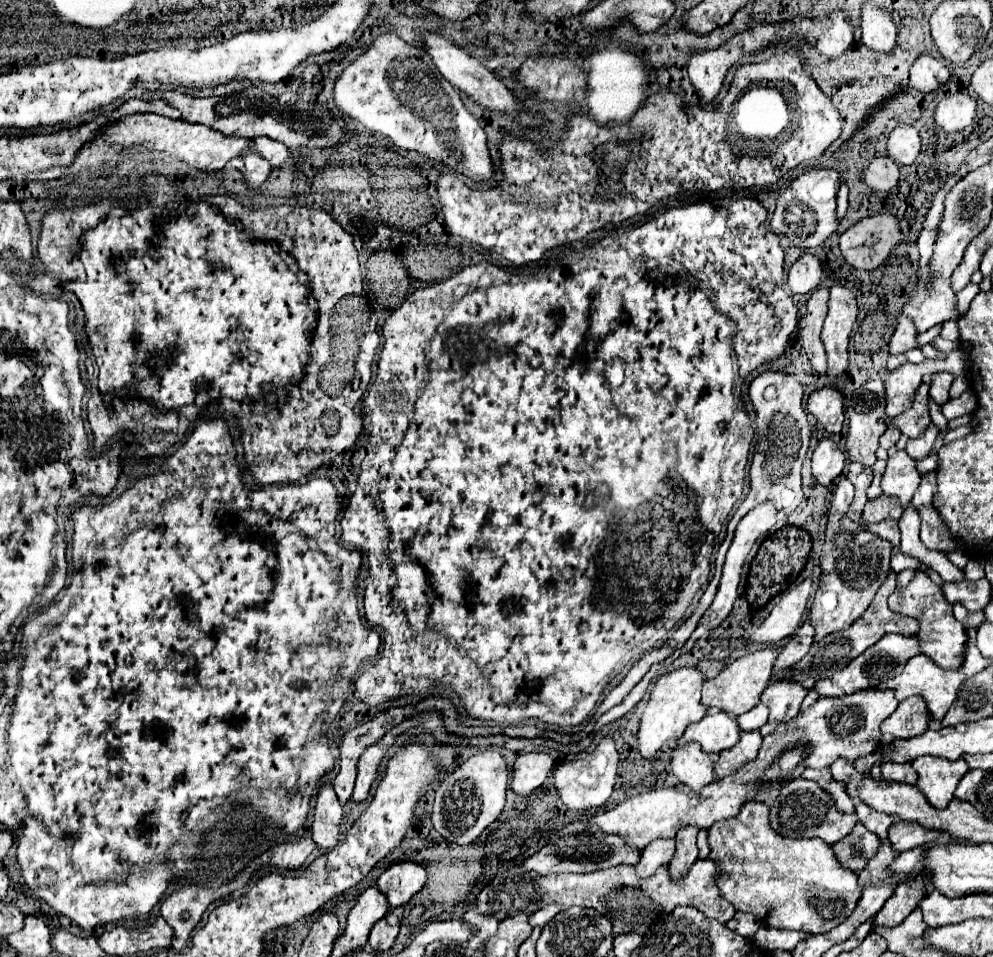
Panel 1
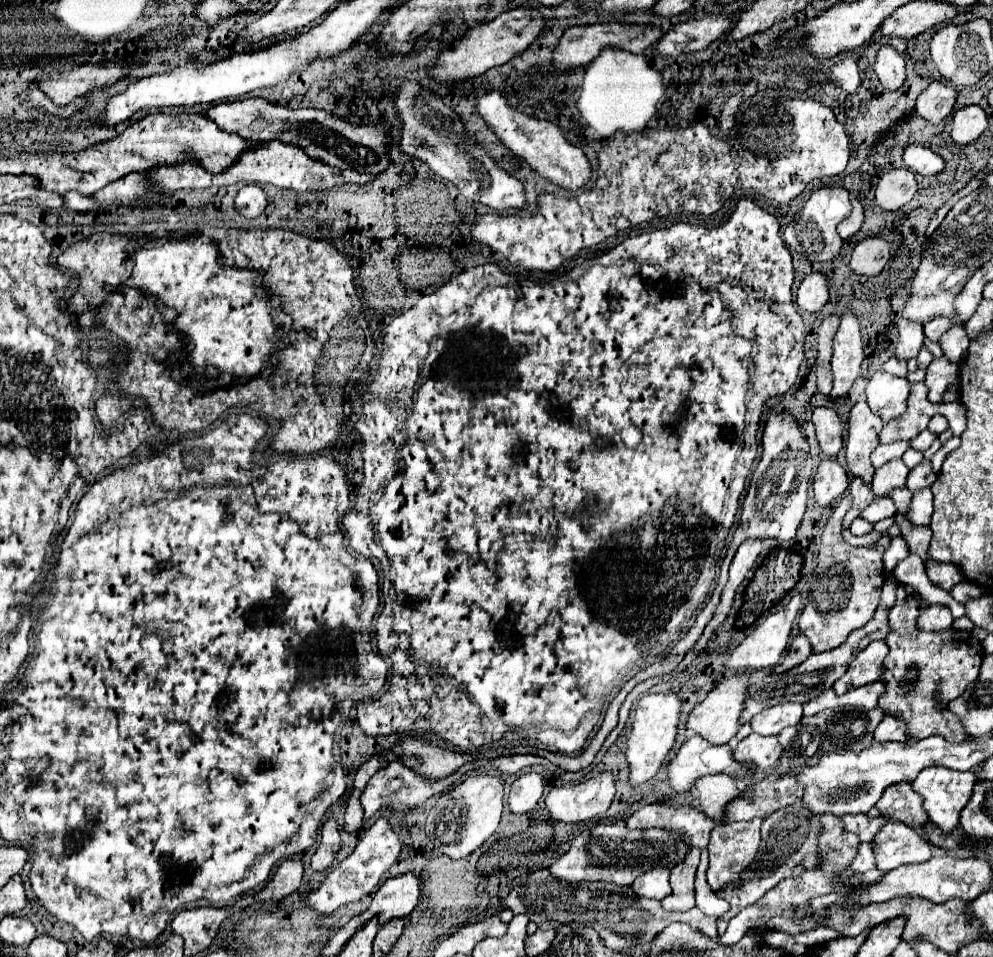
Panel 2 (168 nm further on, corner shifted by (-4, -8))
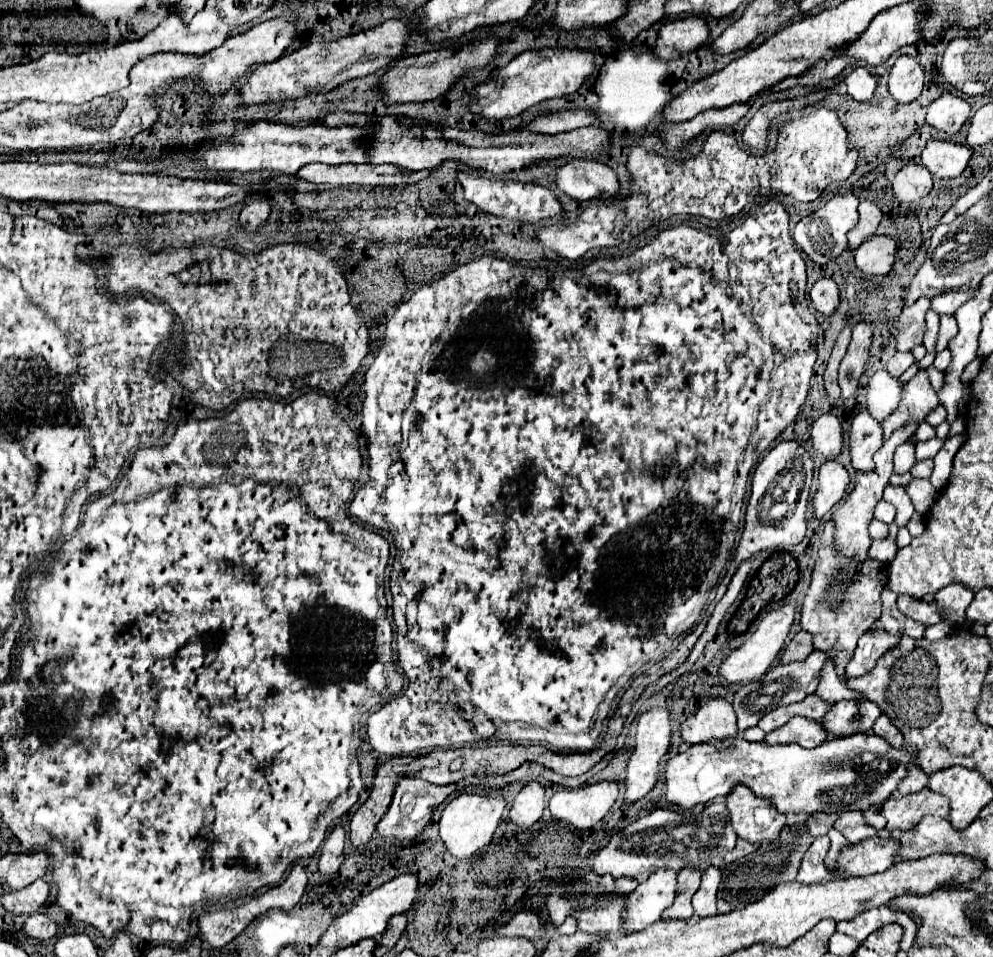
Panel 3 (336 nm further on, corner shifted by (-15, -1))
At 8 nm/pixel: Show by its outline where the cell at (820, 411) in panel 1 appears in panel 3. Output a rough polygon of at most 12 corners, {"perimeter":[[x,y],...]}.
{"perimeter":[[835,415],[811,425],[811,447],[827,459],[843,449],[843,431]]}

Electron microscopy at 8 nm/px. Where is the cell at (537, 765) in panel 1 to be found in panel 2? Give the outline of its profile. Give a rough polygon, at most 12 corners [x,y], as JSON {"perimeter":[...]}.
{"perimeter":[[526,772],[514,780],[508,806],[530,812],[544,792],[544,776]]}

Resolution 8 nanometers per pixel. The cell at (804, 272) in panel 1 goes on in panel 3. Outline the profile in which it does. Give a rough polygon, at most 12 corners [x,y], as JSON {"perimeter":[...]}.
{"perimeter":[[829,277],[809,291],[813,307],[823,317],[839,305],[839,289]]}

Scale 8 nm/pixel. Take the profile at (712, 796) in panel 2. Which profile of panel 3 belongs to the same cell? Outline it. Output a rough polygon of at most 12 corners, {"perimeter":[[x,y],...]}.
{"perimeter":[[745,785],[727,797],[737,835],[771,843],[787,825]]}

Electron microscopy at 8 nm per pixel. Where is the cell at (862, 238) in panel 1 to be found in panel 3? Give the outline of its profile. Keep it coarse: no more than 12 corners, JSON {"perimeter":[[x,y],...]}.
{"perimeter":[[869,237],[855,251],[865,275],[887,275],[897,243]]}

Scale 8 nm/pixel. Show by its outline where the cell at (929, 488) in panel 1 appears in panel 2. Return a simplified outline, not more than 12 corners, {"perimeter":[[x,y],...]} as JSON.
{"perimeter":[[922,460],[908,476],[908,490],[918,492],[936,482],[936,472]]}

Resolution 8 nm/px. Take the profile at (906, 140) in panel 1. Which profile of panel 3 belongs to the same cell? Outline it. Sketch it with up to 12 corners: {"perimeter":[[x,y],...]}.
{"perimeter":[[931,139],[921,163],[937,179],[955,179],[973,151]]}

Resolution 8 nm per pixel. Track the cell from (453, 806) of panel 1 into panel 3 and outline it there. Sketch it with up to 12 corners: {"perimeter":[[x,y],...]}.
{"perimeter":[[463,793],[447,803],[439,835],[467,859],[493,839],[505,799]]}

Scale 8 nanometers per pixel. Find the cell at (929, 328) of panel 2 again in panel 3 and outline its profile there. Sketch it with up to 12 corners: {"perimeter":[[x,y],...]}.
{"perimeter":[[949,291],[931,299],[931,307],[939,315],[953,315],[971,291]]}

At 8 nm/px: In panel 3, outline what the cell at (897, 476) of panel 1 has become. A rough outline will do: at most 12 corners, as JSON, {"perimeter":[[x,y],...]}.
{"perimeter":[[905,443],[895,451],[895,473],[915,465],[915,445]]}

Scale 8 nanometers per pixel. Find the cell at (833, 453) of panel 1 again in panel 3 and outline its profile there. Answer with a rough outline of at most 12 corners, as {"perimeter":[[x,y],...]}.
{"perimeter":[[825,461],[813,497],[813,515],[823,519],[841,501],[849,473]]}

